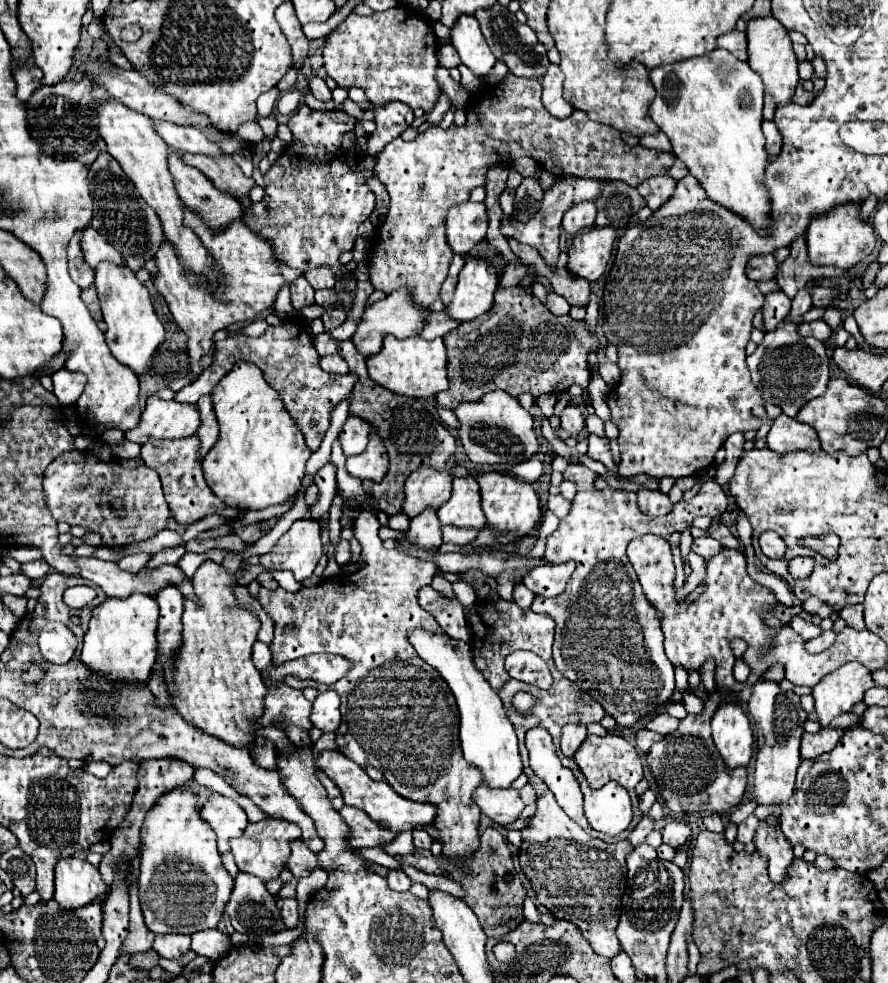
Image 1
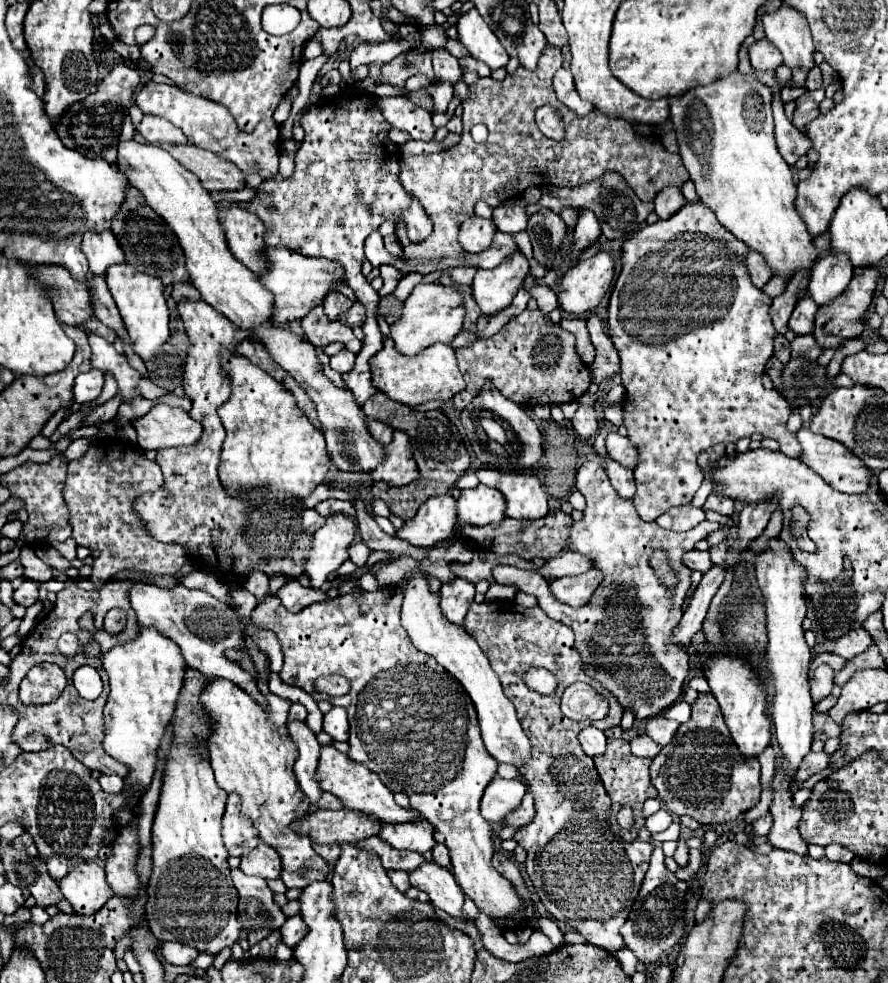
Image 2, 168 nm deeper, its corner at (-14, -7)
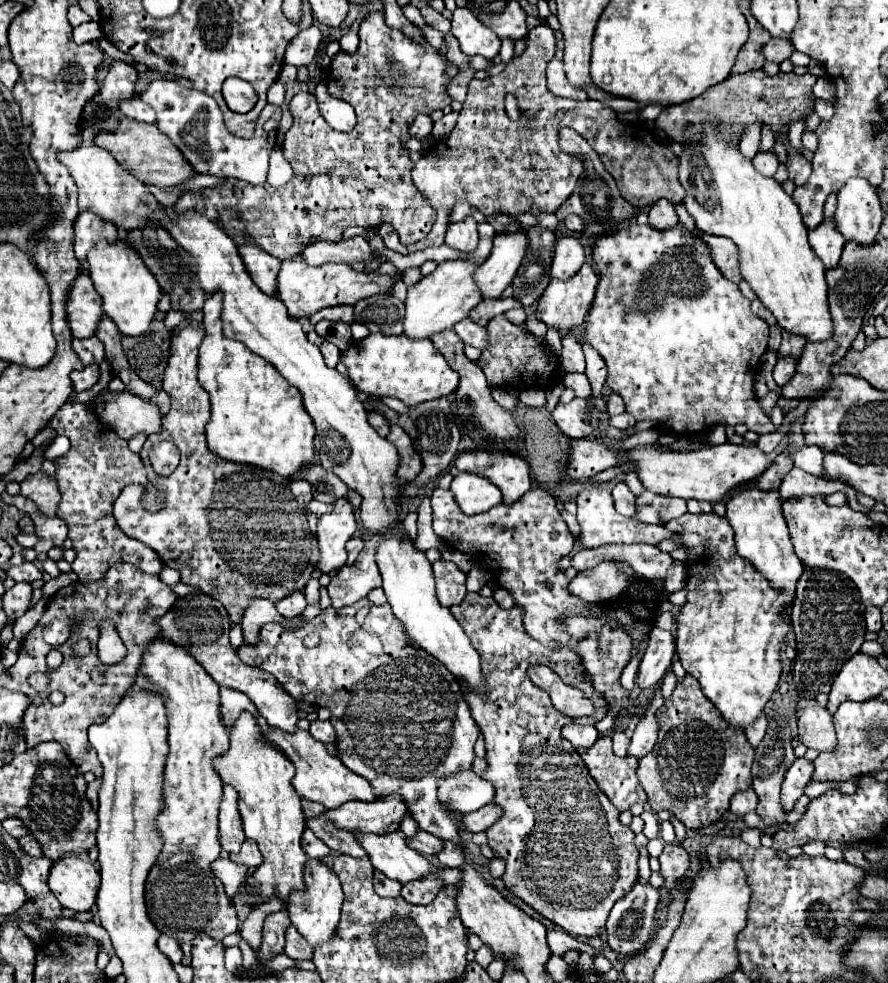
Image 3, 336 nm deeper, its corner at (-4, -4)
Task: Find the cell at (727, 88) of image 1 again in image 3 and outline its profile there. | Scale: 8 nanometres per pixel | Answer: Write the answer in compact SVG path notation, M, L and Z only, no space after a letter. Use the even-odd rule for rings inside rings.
M709 119L709 121L703 123L703 137L701 137L701 141L697 141L697 143L683 143L683 153L681 153L681 157L679 157L679 181L681 181L681 185L683 185L685 191L687 191L687 193L685 193L685 199L683 199L683 205L687 207L689 215L695 219L695 225L697 225L699 231L711 233L711 235L729 237L729 239L737 245L737 249L741 249L741 275L743 275L743 279L751 285L751 289L757 293L757 297L761 299L761 303L775 315L777 323L779 323L783 329L787 329L787 331L791 331L791 333L799 333L799 335L803 335L807 341L825 341L829 335L833 335L833 323L831 323L829 305L827 305L825 267L823 267L823 263L817 259L817 255L813 253L811 245L807 243L807 227L805 227L803 221L801 221L801 213L799 213L799 209L795 207L795 201L791 199L791 195L787 195L787 193L783 191L781 183L777 183L773 177L761 175L761 173L753 167L753 161L747 159L747 157L739 151L739 143L737 143L737 137L735 137L735 133L733 133L733 127L735 127L735 123L723 123L723 129L721 129L719 123L715 123L713 119Z

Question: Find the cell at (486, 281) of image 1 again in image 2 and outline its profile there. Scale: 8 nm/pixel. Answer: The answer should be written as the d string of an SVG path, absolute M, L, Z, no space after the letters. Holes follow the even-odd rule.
M511 254L493 270L477 270L473 280L473 298L485 316L501 312L511 304L517 290L529 274L529 262L523 254Z

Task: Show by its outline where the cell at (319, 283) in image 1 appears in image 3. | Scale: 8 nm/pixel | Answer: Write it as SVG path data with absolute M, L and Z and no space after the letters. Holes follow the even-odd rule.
M337 305L337 307L325 307L309 317L311 325L317 325L323 319L331 321L353 321L353 305Z

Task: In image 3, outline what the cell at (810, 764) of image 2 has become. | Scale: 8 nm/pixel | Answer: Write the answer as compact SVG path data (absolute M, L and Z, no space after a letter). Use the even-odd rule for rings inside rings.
M797 757L795 763L789 767L783 787L781 787L781 805L785 809L791 809L793 803L803 795L803 787L813 775L813 763L807 761L805 757Z

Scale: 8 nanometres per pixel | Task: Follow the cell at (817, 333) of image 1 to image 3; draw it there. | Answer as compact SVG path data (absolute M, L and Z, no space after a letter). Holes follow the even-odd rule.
M779 357L777 359L777 365L773 369L773 377L775 377L775 383L779 387L783 387L791 377L793 373L797 371L797 359L795 357Z

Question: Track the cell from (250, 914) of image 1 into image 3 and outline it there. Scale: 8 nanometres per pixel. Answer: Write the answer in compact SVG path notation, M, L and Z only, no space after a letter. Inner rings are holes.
M219 857L219 859L215 859L215 861L211 863L211 869L213 869L213 873L223 881L225 893L227 893L229 899L235 899L237 895L241 895L243 883L245 883L245 879L247 879L247 869L245 869L245 867L233 863L231 859L221 859L221 857Z

